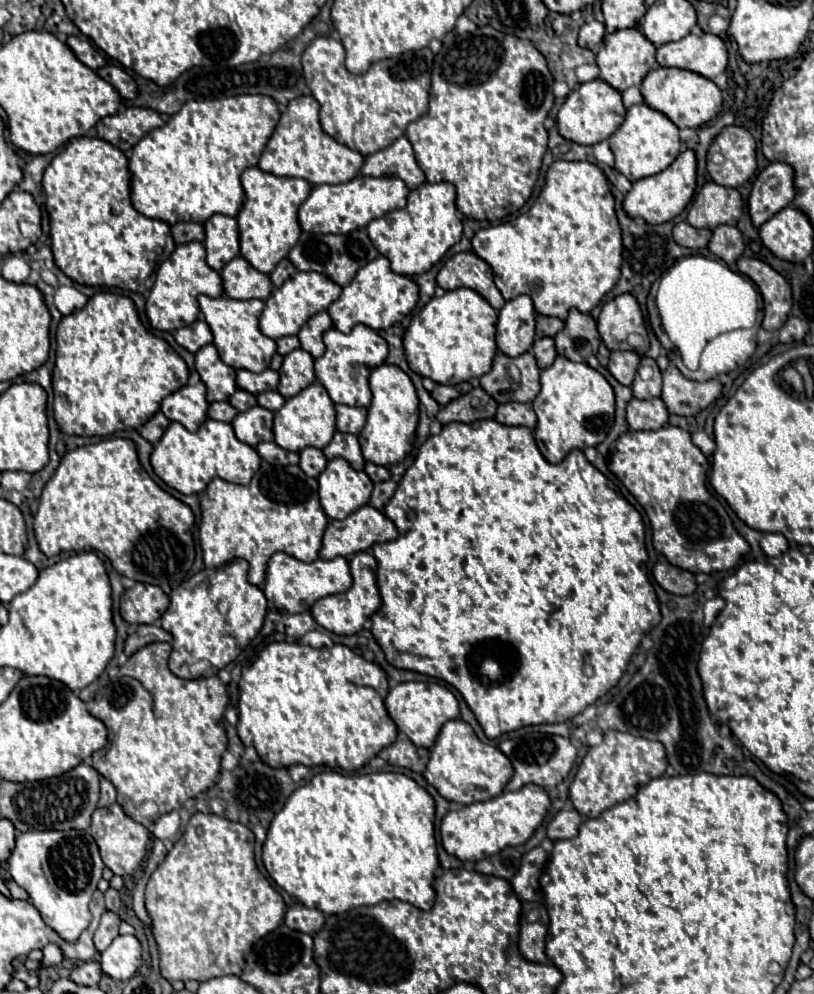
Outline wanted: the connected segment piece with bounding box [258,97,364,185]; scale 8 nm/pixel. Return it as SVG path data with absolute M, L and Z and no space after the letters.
M298 97L290 101L260 157L258 167L280 177L300 177L312 185L336 185L354 179L360 173L364 155L326 135L320 127L318 111L320 103L314 97Z

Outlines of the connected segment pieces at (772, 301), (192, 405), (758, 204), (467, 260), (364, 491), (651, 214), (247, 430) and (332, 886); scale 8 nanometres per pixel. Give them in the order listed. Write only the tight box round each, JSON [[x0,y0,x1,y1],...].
[[738,257,792,331],[162,381,208,431],[748,163,796,227],[436,251,506,311],[318,459,370,519],[624,149,696,223],[232,405,274,447],[262,771,440,915]]

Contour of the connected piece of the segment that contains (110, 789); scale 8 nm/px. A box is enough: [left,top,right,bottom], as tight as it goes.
[98,777,116,807]

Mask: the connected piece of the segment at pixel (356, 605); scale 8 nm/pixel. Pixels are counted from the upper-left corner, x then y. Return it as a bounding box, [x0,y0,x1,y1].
[312,551,380,635]

